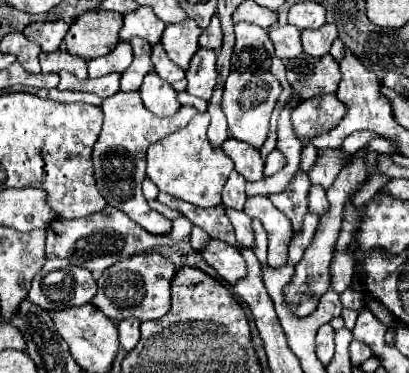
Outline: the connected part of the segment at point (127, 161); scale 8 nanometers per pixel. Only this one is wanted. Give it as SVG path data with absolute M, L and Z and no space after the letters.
M139 92L137 94L115 94L103 102L103 130L99 134L99 142L95 144L93 150L93 162L95 162L95 178L97 178L97 188L107 198L107 204L113 208L123 210L133 222L137 222L143 230L155 234L155 236L165 236L171 232L171 220L161 216L159 212L151 210L143 192L141 192L141 182L145 180L145 154L147 148L171 132L185 128L189 120L197 114L195 108L183 106L175 118L155 118L143 102Z

